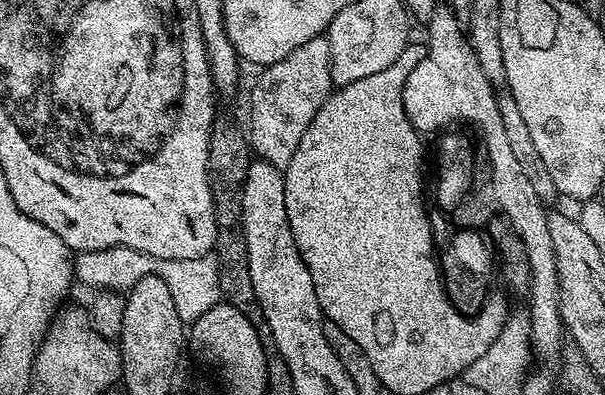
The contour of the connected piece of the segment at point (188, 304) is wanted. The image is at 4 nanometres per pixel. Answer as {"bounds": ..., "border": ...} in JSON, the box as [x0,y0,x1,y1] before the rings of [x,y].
{"bounds":[73,245,223,323],"border":[[[117,245],[87,253],[79,252],[73,258],[74,276],[80,282],[98,291],[129,291],[146,275],[155,273],[164,279],[172,293],[176,311],[182,322],[193,323],[214,305],[223,300],[220,291],[220,271],[217,256],[207,255],[196,259],[164,259],[136,251],[132,247]]]}

